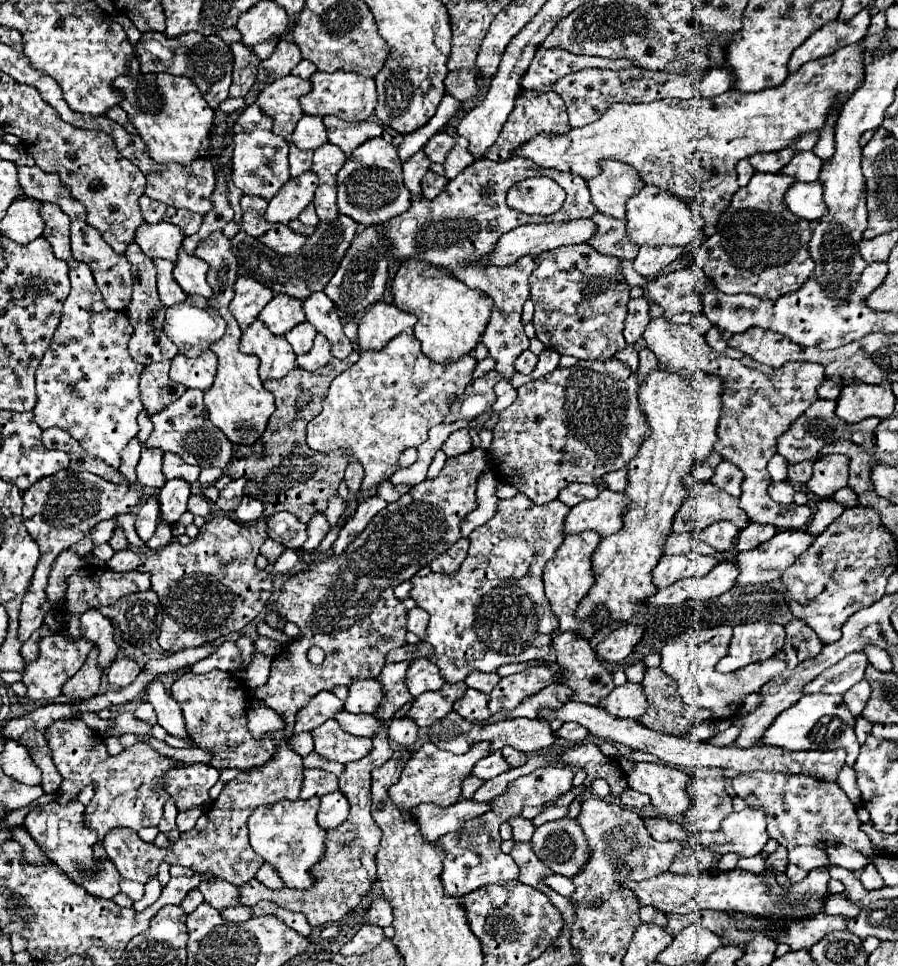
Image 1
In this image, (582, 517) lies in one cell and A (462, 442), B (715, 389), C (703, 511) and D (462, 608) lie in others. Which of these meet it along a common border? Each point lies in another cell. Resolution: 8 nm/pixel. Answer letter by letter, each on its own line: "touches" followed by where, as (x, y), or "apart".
A: apart
B: touches (621, 516)
C: apart
D: touches (563, 523)

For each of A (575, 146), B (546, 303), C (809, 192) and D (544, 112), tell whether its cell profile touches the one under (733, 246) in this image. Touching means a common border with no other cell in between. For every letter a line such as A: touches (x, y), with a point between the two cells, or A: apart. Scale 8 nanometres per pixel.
A: touches (720, 215)
B: apart
C: touches (790, 209)
D: apart

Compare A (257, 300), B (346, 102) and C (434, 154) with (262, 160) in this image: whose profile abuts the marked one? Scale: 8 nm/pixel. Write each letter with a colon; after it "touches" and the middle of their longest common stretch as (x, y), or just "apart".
A: apart
B: apart
C: apart

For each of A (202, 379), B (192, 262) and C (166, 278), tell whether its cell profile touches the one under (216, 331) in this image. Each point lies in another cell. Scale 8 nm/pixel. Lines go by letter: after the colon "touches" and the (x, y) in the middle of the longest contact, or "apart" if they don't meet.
A: touches (193, 356)
B: touches (199, 295)
C: touches (178, 303)

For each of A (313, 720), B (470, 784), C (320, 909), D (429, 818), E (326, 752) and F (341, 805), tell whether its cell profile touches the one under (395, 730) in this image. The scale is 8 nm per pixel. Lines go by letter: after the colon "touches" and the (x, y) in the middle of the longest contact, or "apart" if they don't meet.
A: apart
B: apart
C: touches (387, 735)
D: apart
E: apart
F: apart

